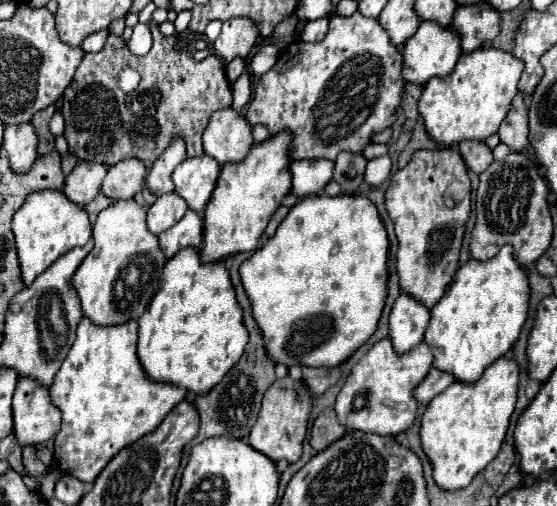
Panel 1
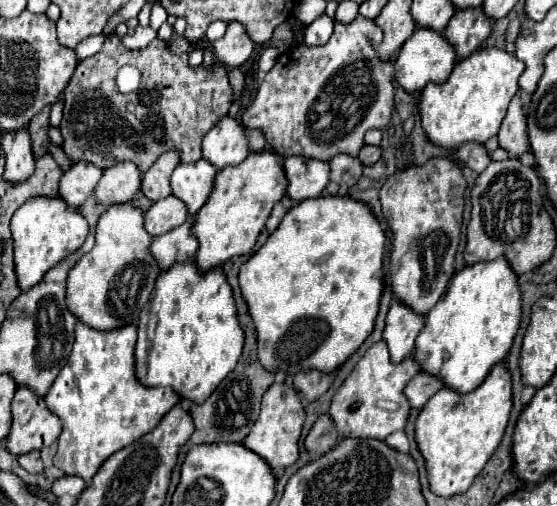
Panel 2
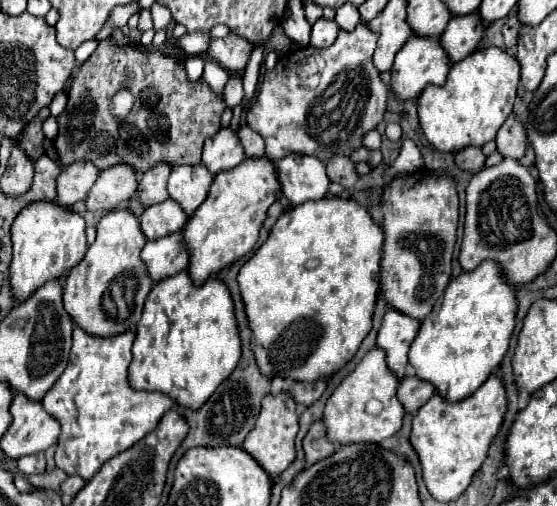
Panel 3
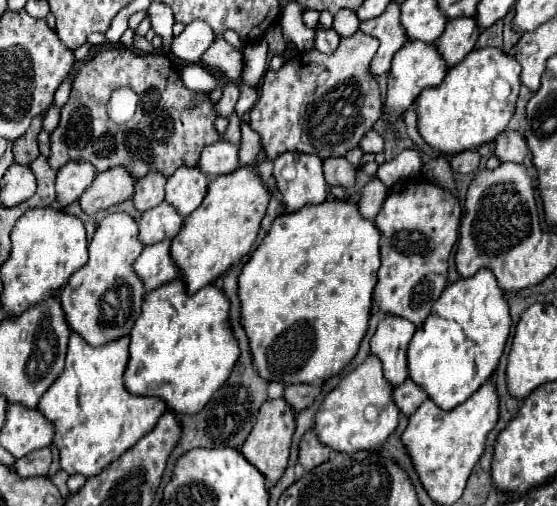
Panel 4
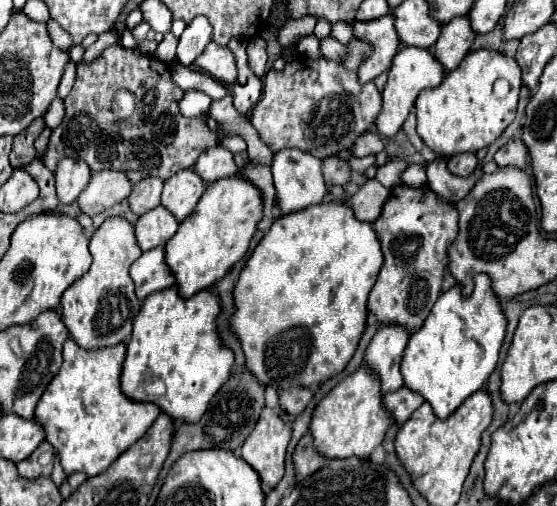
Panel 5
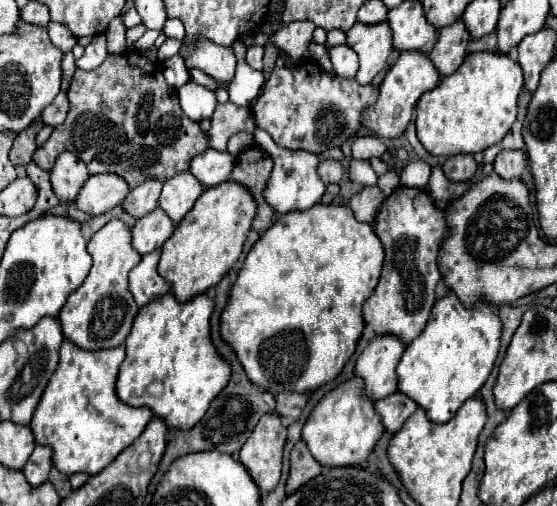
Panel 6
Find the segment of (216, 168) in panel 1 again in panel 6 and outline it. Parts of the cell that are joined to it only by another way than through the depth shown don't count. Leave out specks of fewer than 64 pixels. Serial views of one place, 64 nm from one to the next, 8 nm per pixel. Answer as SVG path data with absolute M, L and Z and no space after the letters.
M180 172L164 182L158 204L178 224L192 210L202 192L204 186L192 176L192 172Z

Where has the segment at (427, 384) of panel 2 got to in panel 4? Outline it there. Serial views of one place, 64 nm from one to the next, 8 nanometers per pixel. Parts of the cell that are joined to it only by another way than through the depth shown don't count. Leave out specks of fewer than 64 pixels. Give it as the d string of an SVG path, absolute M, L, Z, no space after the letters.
M410 378L404 384L394 388L394 402L398 404L398 408L402 410L404 416L414 414L426 398L428 398L428 394L424 394L424 390Z

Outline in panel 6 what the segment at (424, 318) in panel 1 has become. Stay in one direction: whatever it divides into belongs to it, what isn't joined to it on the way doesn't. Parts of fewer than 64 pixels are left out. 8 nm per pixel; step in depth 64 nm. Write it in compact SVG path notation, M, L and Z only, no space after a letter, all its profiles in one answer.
M374 336L356 360L356 376L364 378L366 392L380 400L398 392L396 366L402 358L404 342L396 336Z

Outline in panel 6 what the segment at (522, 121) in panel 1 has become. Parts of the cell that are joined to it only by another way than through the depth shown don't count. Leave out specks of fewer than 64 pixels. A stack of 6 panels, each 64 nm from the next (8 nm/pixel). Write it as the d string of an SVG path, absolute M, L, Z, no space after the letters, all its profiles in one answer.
M502 150L494 160L494 170L502 178L520 178L524 166L526 166L524 150Z

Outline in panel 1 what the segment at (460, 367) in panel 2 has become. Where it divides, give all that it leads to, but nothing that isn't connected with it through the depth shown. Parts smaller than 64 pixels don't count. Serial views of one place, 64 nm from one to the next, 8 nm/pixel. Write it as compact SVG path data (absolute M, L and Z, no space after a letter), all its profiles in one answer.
M510 244L502 246L496 258L492 260L486 260L486 262L468 260L464 266L458 268L450 288L440 298L440 302L430 310L430 326L428 326L428 332L424 334L424 342L432 344L434 366L454 374L458 382L474 382L478 376L482 376L486 366L490 366L496 358L504 356L518 340L524 328L524 322L528 318L528 304L530 304L528 274L516 262Z

